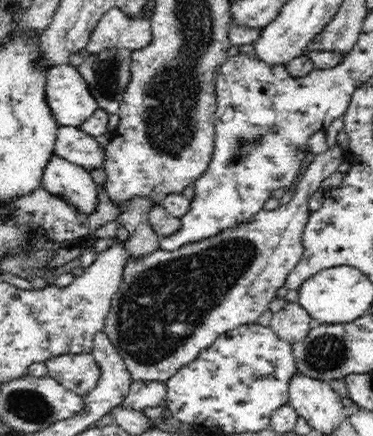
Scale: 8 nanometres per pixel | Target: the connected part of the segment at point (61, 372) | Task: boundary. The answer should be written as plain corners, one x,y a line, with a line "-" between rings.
92,352
59,355
47,359
45,364
51,378
79,396
92,391
101,377
100,364

